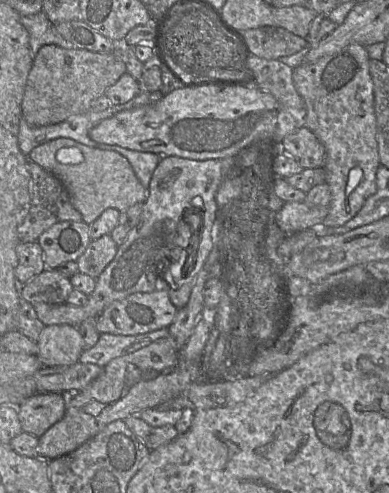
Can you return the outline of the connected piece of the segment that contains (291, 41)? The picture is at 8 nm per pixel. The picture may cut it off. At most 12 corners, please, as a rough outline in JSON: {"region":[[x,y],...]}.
{"region":[[282,27],[243,32],[251,54],[291,56],[307,39]]}

